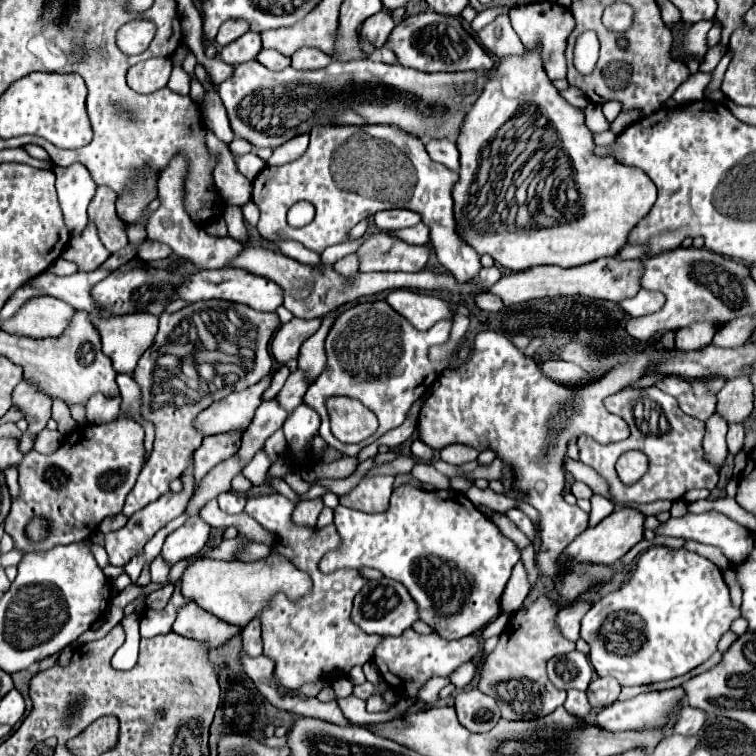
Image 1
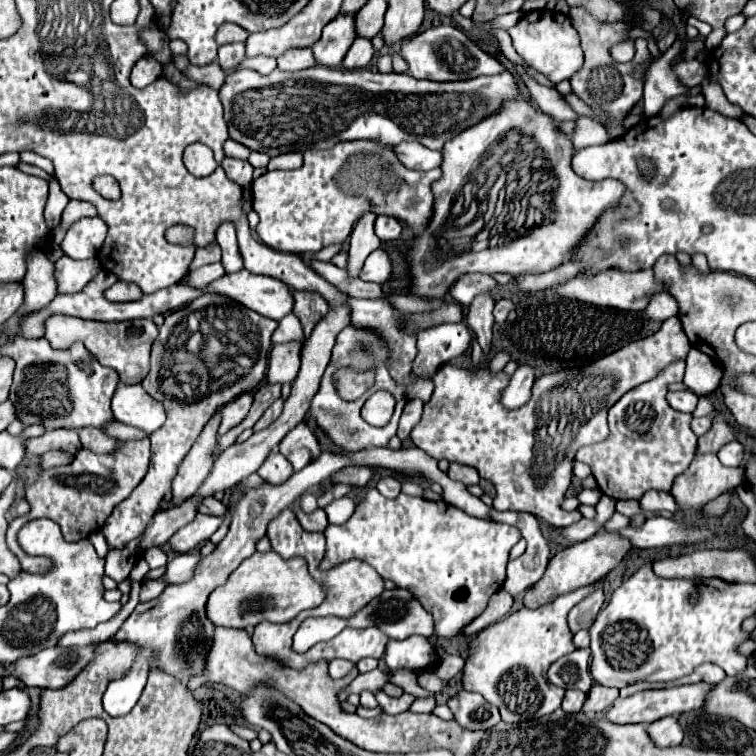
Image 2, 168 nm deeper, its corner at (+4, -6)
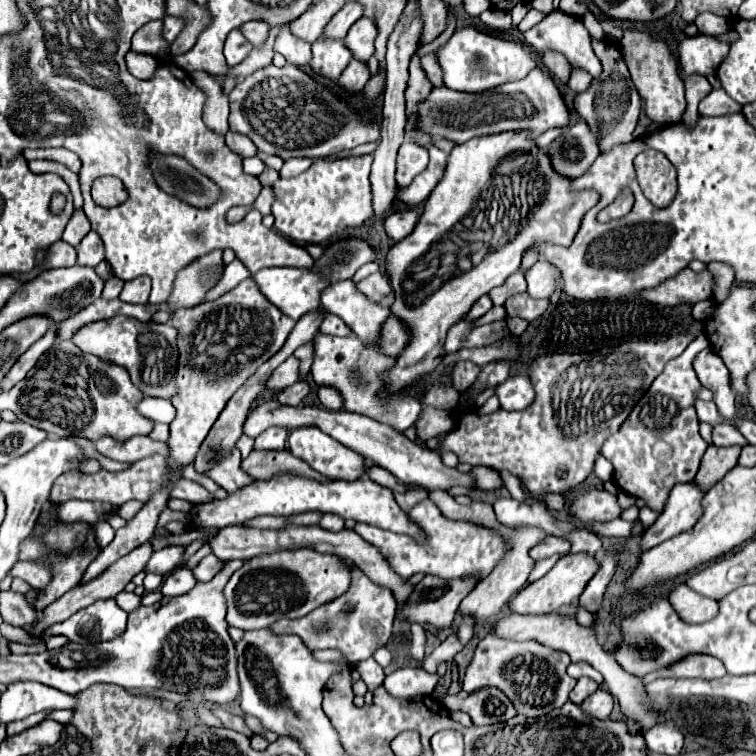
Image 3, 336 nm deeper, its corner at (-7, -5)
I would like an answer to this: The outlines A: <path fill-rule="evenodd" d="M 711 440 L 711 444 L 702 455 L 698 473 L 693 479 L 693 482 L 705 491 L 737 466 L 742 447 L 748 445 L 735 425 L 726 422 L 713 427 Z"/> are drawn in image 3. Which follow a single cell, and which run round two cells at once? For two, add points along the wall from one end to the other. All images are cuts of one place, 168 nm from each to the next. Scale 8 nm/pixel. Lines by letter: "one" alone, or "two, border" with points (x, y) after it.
A: two, border (711, 443), (720, 446), (737, 444), (741, 447)

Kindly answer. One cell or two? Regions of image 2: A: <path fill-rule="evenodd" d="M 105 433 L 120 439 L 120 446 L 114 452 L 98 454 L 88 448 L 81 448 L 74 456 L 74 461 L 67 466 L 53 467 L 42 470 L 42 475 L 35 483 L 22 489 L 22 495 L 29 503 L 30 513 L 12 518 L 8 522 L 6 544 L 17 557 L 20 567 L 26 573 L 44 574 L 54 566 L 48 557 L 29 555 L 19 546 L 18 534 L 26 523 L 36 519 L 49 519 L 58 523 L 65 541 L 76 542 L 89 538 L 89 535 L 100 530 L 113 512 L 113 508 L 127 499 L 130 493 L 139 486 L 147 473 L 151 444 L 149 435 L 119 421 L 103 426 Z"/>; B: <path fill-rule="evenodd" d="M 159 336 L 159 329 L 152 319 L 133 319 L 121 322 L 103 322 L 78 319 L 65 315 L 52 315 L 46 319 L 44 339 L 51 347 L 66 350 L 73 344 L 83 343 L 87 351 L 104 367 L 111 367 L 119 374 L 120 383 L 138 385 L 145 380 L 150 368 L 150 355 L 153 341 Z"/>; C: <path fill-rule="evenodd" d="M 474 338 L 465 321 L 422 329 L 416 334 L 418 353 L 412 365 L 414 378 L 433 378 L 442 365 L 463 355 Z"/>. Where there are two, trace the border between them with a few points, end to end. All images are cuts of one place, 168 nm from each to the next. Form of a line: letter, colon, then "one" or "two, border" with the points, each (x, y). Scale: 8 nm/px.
A: two, border (148, 437), (143, 436), (120, 442)
B: one
C: one

